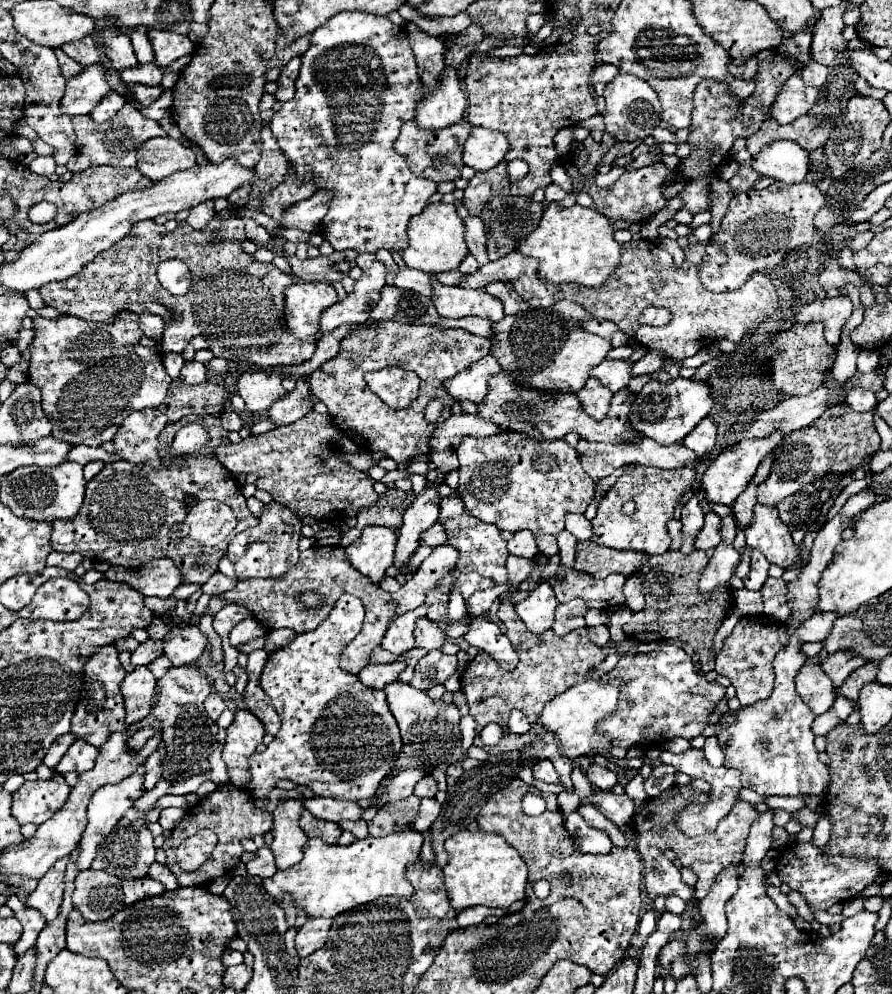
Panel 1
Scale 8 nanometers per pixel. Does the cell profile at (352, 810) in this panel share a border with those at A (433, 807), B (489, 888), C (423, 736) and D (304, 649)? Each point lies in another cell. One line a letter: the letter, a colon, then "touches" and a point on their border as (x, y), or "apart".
A: apart
B: apart
C: apart
D: touches (337, 798)

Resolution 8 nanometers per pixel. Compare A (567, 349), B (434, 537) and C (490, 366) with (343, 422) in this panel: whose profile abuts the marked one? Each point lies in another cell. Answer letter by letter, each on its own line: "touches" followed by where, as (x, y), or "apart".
A: touches (490, 344)
B: apart
C: touches (457, 374)

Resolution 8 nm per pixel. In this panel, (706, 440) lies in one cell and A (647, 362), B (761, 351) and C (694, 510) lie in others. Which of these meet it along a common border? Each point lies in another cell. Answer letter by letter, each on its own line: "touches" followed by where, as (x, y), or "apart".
A: apart
B: touches (712, 420)
C: apart

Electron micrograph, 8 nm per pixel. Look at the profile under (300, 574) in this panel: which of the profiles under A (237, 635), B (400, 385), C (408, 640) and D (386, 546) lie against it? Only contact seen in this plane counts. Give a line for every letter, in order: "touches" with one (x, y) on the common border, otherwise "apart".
A: touches (260, 623)
B: apart
C: touches (386, 631)
D: touches (358, 570)

